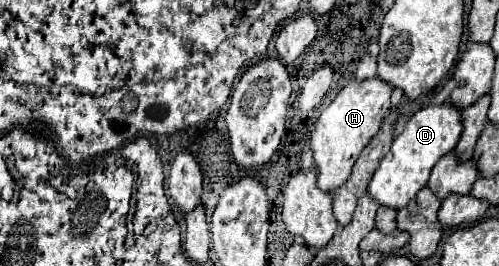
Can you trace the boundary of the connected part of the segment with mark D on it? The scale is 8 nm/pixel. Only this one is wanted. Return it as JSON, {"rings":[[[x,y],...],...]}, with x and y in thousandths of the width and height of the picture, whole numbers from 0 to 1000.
{"rings":[[[888,387],[888,395],[860,395],[836,417],[816,462],[804,508],[792,515],[780,575],[764,598],[743,688],[739,688],[739,726],[743,741],[776,778],[804,786],[812,778],[844,703],[856,695],[860,650],[868,620],[904,560],[912,560],[920,515],[924,515],[924,402],[908,402],[908,387]]]}

